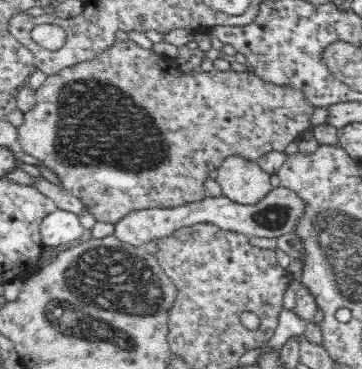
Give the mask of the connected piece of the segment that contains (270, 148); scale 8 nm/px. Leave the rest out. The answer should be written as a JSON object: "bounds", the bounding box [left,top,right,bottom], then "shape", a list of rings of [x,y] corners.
{"bounds":[17,40,315,223],"shape":[[[116,40],[115,45],[85,63],[61,69],[59,73],[46,77],[42,87],[36,90],[36,104],[25,110],[24,122],[18,128],[17,148],[39,159],[50,168],[60,179],[61,187],[78,197],[88,207],[97,222],[116,223],[128,213],[149,208],[169,209],[184,206],[207,197],[205,187],[209,173],[217,169],[229,155],[241,155],[256,161],[269,152],[283,152],[293,142],[301,140],[305,130],[315,127],[312,123],[315,107],[307,98],[305,92],[290,85],[275,85],[265,82],[262,77],[251,71],[237,73],[233,70],[211,70],[207,73],[197,72],[197,75],[187,75],[179,69],[175,58],[163,57],[154,50],[139,46],[133,40]]]}

